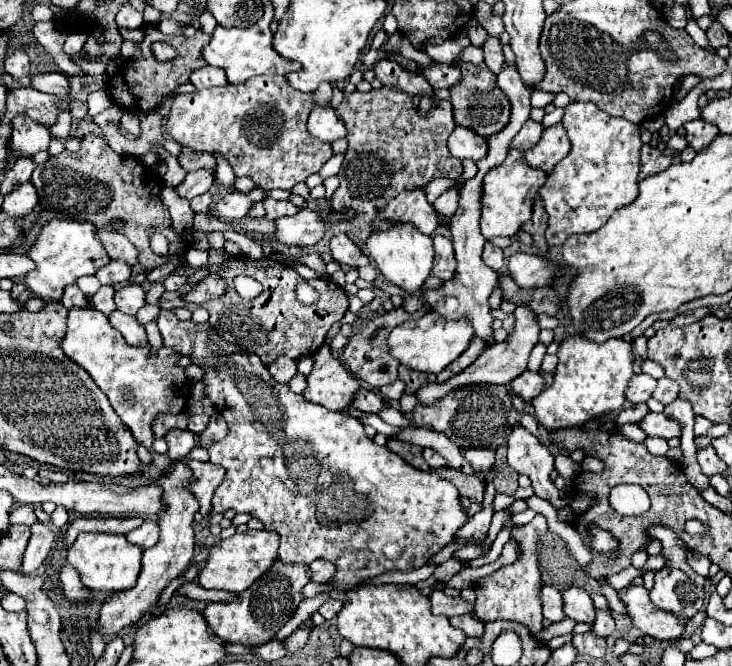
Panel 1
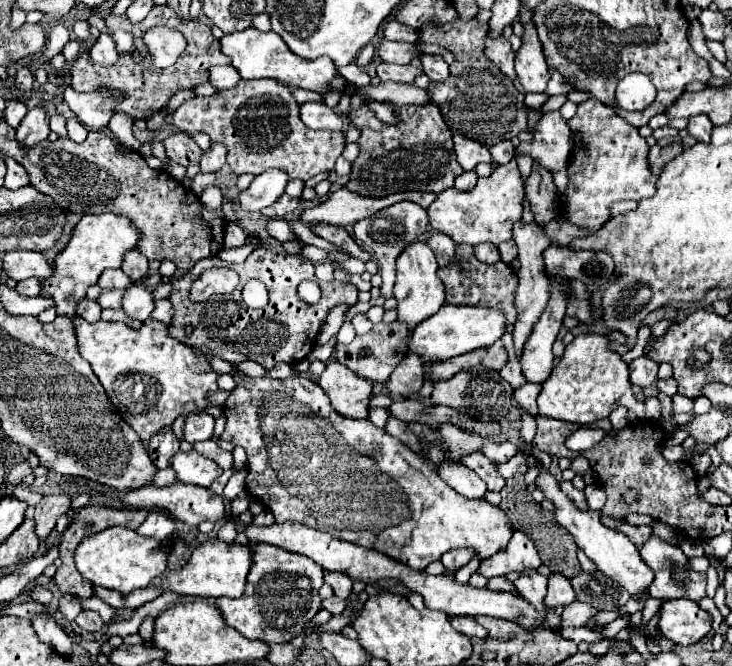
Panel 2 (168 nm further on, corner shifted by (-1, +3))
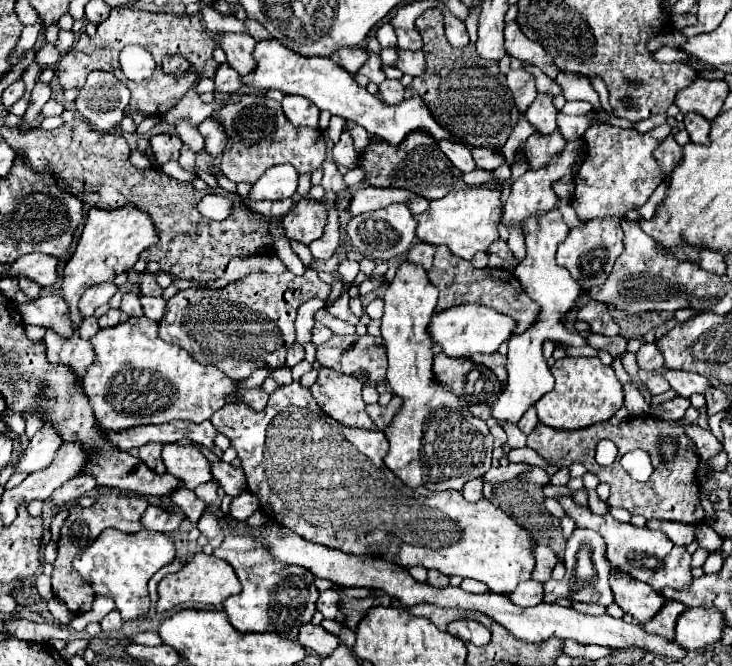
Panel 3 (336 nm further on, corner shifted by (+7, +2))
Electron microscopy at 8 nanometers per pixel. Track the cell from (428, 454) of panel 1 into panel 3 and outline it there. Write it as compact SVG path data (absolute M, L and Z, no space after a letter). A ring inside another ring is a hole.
M468 480L462 488L462 496L468 500L468 502L478 502L482 498L482 480Z

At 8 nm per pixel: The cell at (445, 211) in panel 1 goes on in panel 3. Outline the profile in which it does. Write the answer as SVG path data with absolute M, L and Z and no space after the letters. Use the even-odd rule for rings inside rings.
M472 170L468 174L462 174L462 180L468 184L468 186L474 186L474 184L482 184L482 182L490 182L492 180L492 174L488 170Z

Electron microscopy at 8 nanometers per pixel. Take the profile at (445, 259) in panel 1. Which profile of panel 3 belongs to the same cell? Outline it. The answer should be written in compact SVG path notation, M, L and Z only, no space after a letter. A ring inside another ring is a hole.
M416 240L414 246L410 248L408 252L408 260L410 262L416 262L416 264L422 264L426 270L432 266L432 260L434 260L434 252L436 252L436 246L432 244L422 244L422 240Z

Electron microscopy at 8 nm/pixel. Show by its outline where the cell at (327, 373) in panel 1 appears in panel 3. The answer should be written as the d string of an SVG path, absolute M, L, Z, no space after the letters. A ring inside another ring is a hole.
M320 368L318 380L310 388L318 406L330 418L352 428L374 430L374 422L366 414L366 404L362 400L362 380L356 376L346 376L334 372L332 368Z

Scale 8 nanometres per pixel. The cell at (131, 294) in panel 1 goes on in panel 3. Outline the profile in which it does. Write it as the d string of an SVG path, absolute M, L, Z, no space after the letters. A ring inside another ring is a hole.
M130 290L130 292L126 292L126 294L122 296L120 310L126 312L128 316L142 316L142 314L144 314L144 312L142 312L142 306L140 306L140 298L138 298L138 294L136 294L134 290Z

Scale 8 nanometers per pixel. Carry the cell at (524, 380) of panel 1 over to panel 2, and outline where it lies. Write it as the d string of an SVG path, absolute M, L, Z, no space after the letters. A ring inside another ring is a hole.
M522 385L516 393L514 393L514 399L530 413L530 415L538 415L538 407L536 407L536 397L540 393L540 387L538 385Z

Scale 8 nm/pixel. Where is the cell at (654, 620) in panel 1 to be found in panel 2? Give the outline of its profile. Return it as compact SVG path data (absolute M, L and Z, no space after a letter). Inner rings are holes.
M690 599L664 601L660 609L660 631L666 639L678 645L692 645L706 637L712 629L710 613L700 609L698 603Z

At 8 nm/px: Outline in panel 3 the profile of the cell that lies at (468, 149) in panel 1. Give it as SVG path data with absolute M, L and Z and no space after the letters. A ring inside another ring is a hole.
M442 140L440 142L440 150L450 158L450 162L460 170L460 172L472 172L476 168L474 158L470 148L466 148L464 144L458 142L450 142L450 140Z

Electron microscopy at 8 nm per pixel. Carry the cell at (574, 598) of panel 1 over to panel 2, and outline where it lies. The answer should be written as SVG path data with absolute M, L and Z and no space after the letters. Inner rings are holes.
M556 573L556 575L550 575L550 577L548 577L548 595L546 595L546 599L544 599L544 603L546 603L548 607L560 607L560 605L566 607L566 605L570 605L574 599L576 599L574 589L570 587L570 581L568 581L564 575Z

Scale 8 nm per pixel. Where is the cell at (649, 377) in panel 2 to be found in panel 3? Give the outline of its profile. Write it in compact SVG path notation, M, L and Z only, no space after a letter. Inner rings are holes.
M644 344L636 352L636 362L646 372L658 372L664 364L664 358L662 358L660 350L656 348L656 344Z

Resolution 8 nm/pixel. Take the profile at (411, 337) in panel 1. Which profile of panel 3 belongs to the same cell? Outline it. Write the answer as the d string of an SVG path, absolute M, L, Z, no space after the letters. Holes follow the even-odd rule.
M466 304L466 306L454 306L442 312L436 312L432 316L428 336L432 338L434 344L442 346L442 352L446 356L454 358L470 358L472 354L478 352L496 352L502 342L506 342L514 330L514 320L508 316L502 316L498 310L480 306L480 304Z

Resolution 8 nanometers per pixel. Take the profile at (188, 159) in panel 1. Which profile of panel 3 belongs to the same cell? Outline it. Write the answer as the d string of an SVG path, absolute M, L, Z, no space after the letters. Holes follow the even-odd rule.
M158 134L150 138L154 156L158 160L158 164L170 162L170 160L178 160L180 156L180 148L182 148L182 140L174 134Z

